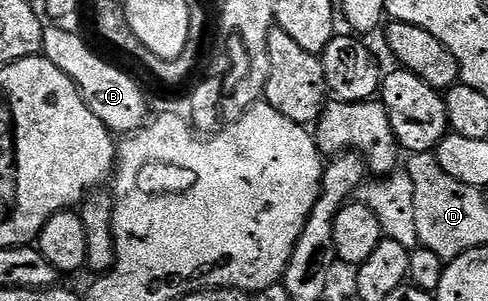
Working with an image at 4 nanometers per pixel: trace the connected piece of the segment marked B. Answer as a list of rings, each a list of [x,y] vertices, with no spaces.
[[[67,26],[44,27],[42,55],[78,86],[85,106],[89,106],[89,110],[93,110],[93,114],[101,118],[101,122],[110,132],[113,134],[138,132],[149,120],[147,100],[143,97],[138,82],[129,73],[122,72],[117,65],[102,60],[77,33],[63,27]]]

